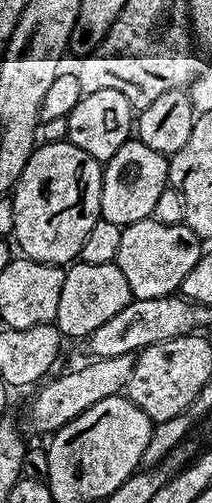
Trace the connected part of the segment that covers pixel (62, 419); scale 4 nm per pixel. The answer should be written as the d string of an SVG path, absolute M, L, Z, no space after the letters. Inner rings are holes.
M126 353L112 357L96 357L88 362L88 365L83 365L80 369L71 369L61 377L38 386L39 394L31 401L31 425L37 432L54 434L56 429L65 427L73 419L77 419L77 415L89 411L93 403L120 396L126 390L129 375L133 375L135 357Z

